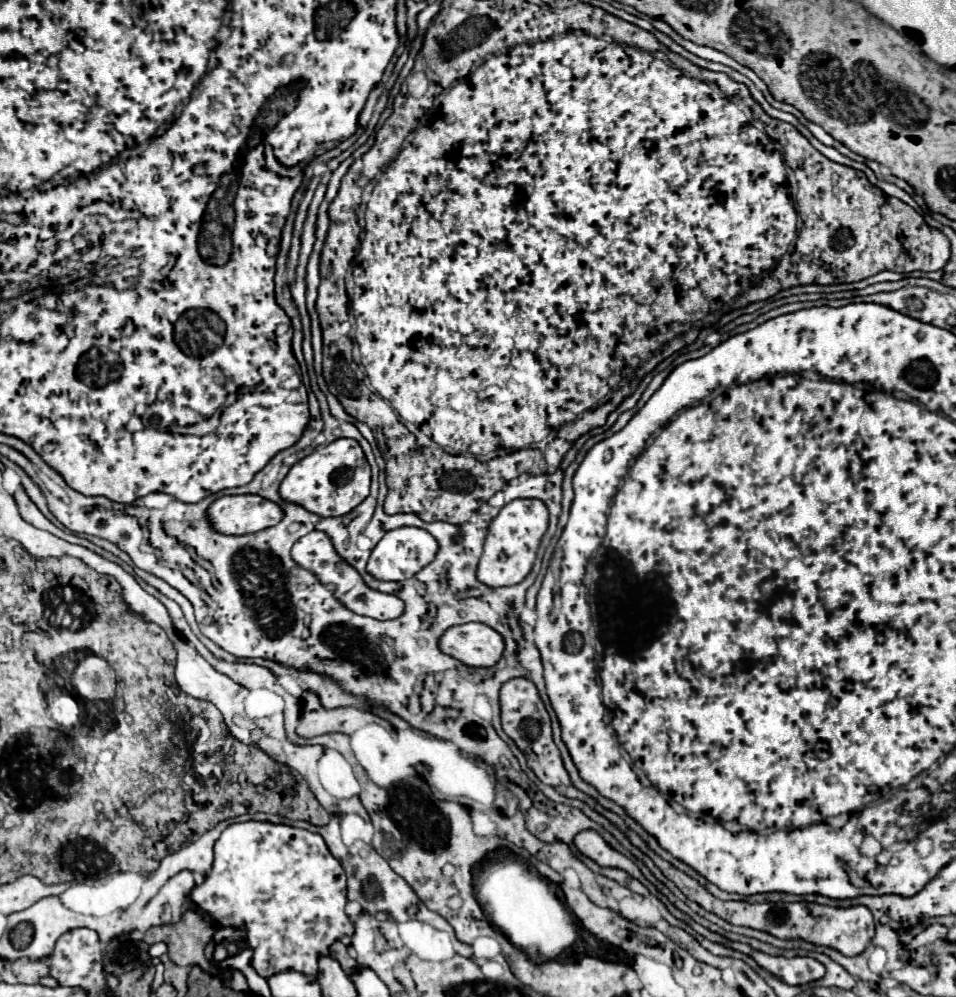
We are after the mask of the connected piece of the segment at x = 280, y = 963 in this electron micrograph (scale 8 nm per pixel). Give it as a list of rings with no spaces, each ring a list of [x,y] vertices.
[[[240,822],[240,824],[232,824],[228,826],[222,836],[218,838],[216,846],[214,846],[214,866],[210,870],[210,874],[204,878],[204,882],[200,886],[196,886],[190,894],[192,902],[204,910],[216,928],[222,928],[222,926],[232,926],[236,930],[242,930],[246,934],[244,940],[238,942],[238,952],[242,950],[252,950],[252,968],[262,976],[262,978],[270,978],[274,974],[280,974],[280,972],[302,972],[306,976],[318,976],[318,958],[322,956],[328,956],[330,954],[330,946],[338,940],[342,940],[344,936],[352,936],[354,934],[354,924],[350,922],[350,918],[346,916],[344,908],[346,908],[346,874],[340,866],[340,862],[330,854],[326,842],[322,840],[322,836],[318,834],[312,834],[308,830],[302,830],[302,828],[294,828],[294,826],[286,826],[286,824],[270,824],[270,822]]]

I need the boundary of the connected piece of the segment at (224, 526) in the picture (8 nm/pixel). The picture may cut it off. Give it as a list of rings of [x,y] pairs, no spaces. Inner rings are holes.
[[[222,496],[208,508],[210,526],[220,534],[254,534],[274,526],[282,518],[278,504],[254,496]]]

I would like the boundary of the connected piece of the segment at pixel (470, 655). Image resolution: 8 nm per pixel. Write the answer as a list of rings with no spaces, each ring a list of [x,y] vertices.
[[[468,622],[448,628],[442,634],[438,648],[470,668],[490,668],[502,658],[504,640],[486,624]]]

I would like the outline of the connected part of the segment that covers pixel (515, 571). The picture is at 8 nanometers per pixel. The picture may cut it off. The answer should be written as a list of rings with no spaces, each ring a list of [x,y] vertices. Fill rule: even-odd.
[[[526,498],[526,500],[512,500],[510,504],[506,504],[490,524],[484,542],[484,552],[480,556],[480,564],[476,570],[476,578],[490,588],[520,584],[532,570],[536,550],[540,546],[546,528],[548,528],[548,510],[544,502]]]

